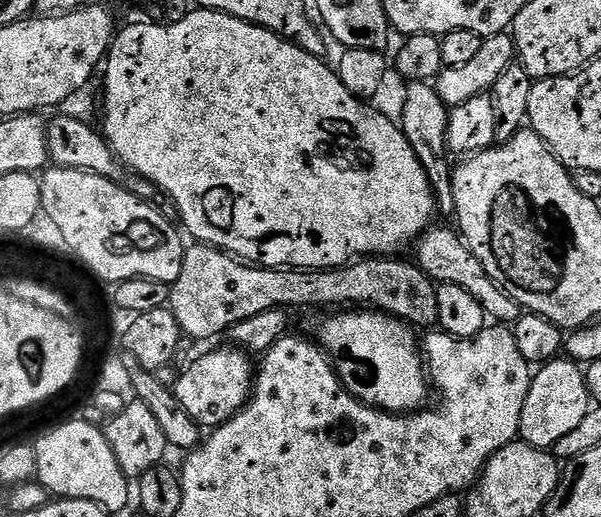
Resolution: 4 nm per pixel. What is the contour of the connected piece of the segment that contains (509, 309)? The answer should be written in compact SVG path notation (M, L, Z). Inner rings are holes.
M438 224L432 225L423 231L414 243L414 261L431 277L431 281L436 284L457 284L457 288L465 288L465 292L470 292L481 304L481 308L487 314L488 319L495 324L513 324L519 319L521 308L513 301L508 294L491 279L489 272L473 256L473 252L467 243L454 229L446 230Z

